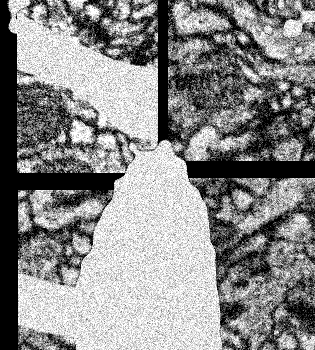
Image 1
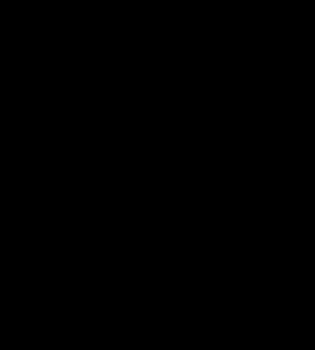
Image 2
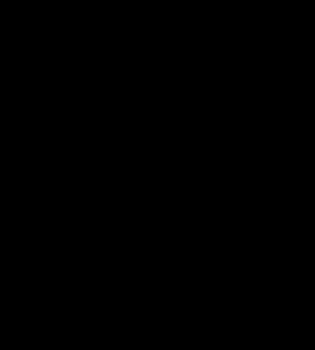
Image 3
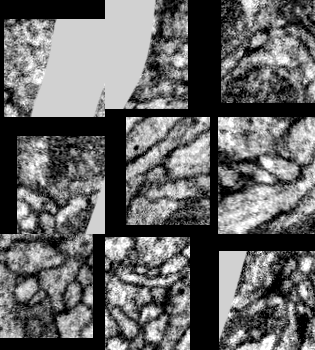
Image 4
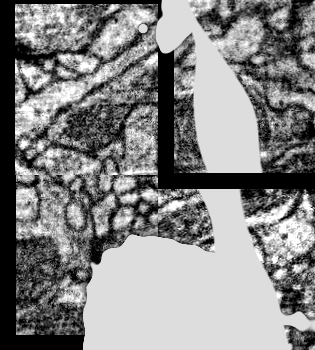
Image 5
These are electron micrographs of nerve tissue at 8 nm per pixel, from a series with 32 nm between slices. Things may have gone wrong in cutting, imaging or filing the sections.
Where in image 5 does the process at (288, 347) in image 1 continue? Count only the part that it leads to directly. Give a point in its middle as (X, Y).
(122, 184)

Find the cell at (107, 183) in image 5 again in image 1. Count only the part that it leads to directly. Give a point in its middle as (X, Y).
(122, 10)

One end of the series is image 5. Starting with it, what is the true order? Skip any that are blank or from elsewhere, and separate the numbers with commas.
5, 4, 1

